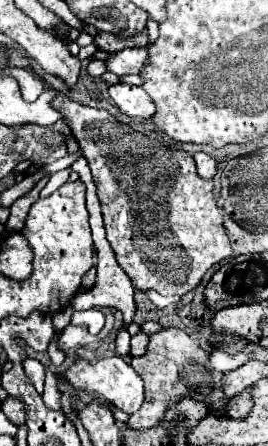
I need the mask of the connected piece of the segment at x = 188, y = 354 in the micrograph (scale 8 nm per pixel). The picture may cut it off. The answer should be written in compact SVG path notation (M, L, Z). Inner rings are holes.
M164 329L160 333L150 335L150 345L148 353L142 357L134 357L130 365L134 365L134 371L144 379L146 387L146 399L136 415L130 415L128 425L132 429L150 429L158 427L166 419L166 411L180 403L182 399L190 397L196 401L202 401L208 405L208 409L218 415L218 417L228 417L228 419L244 419L252 407L252 395L250 393L240 393L234 399L224 399L224 393L220 391L222 387L222 373L214 373L208 369L208 357L210 353L204 351L188 333L182 329Z

